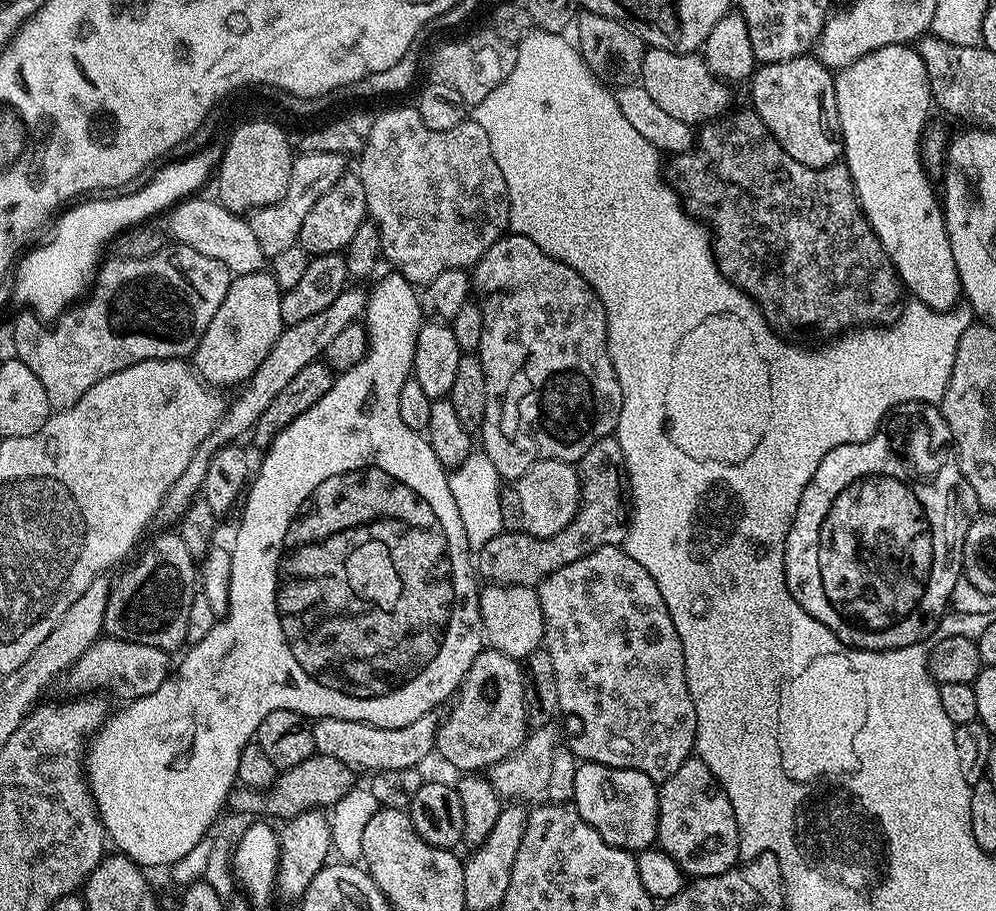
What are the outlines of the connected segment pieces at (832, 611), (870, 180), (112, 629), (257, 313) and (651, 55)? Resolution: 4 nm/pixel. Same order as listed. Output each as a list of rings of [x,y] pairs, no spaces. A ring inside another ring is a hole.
[[[918,403],[907,405],[907,407],[897,407],[895,411],[885,419],[882,427],[866,442],[838,446],[834,450],[830,450],[830,454],[826,454],[826,458],[822,458],[822,462],[818,462],[818,470],[814,470],[810,482],[802,490],[802,498],[798,502],[798,510],[794,514],[792,525],[788,531],[788,537],[784,543],[784,573],[786,574],[786,586],[790,590],[790,594],[794,594],[798,606],[802,606],[802,610],[806,610],[806,614],[810,614],[810,618],[818,618],[818,622],[822,622],[822,626],[829,628],[843,644],[848,644],[851,648],[865,648],[866,650],[874,650],[875,652],[885,652],[891,648],[901,648],[902,646],[910,646],[911,644],[924,644],[926,640],[924,636],[930,635],[931,632],[935,633],[940,626],[940,617],[943,616],[945,612],[949,611],[951,591],[954,590],[954,584],[958,582],[958,578],[962,575],[961,565],[964,563],[964,539],[966,538],[966,530],[970,530],[973,520],[976,519],[980,511],[980,503],[974,494],[974,490],[970,490],[970,482],[966,482],[966,478],[960,472],[960,463],[956,461],[956,450],[952,443],[950,426],[946,426],[946,418],[940,413],[939,407],[935,404]]]
[[[906,44],[882,46],[882,50],[874,50],[858,58],[858,62],[839,69],[834,79],[842,163],[850,170],[860,209],[900,275],[901,285],[907,291],[909,288],[916,295],[913,297],[927,308],[935,312],[952,311],[962,300],[960,279],[954,266],[948,228],[944,225],[944,210],[937,189],[935,192],[928,181],[930,172],[922,159],[922,137],[929,123],[928,111],[934,108],[923,58],[915,47]]]
[[[175,531],[156,536],[144,548],[129,572],[111,585],[104,632],[114,640],[133,640],[161,648],[169,654],[186,644],[186,622],[190,622],[190,602],[198,595],[198,564],[186,550],[186,542]]]
[[[268,270],[242,274],[229,283],[226,298],[222,298],[222,306],[218,306],[218,314],[210,318],[206,334],[202,334],[196,351],[190,357],[191,367],[205,385],[243,385],[254,370],[262,366],[262,358],[270,354],[270,346],[278,342],[286,327],[282,318],[281,295],[282,289]]]
[[[649,47],[642,58],[642,74],[639,83],[678,122],[693,126],[703,125],[713,118],[720,118],[729,111],[728,103],[732,92],[725,81],[712,75],[703,55],[696,52],[671,52],[661,48]]]

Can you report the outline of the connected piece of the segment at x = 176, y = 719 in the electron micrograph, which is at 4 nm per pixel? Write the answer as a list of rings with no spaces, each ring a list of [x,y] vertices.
[[[395,270],[389,273],[373,286],[372,292],[370,288],[366,296],[362,323],[368,333],[368,352],[362,362],[339,373],[333,379],[330,390],[326,390],[326,394],[322,394],[322,398],[318,398],[318,402],[314,402],[306,414],[298,414],[290,426],[272,439],[263,453],[265,456],[260,469],[257,472],[255,469],[251,477],[250,487],[242,500],[244,517],[240,520],[236,541],[230,544],[232,561],[227,614],[217,619],[216,625],[210,634],[206,634],[206,638],[202,638],[202,642],[191,645],[183,653],[185,656],[181,658],[180,665],[177,668],[175,665],[174,671],[166,682],[162,682],[162,686],[158,686],[158,690],[154,690],[154,694],[127,701],[121,712],[113,711],[87,745],[84,771],[107,839],[111,843],[113,840],[123,855],[129,856],[145,870],[173,866],[209,835],[208,827],[215,822],[220,811],[225,811],[228,796],[237,787],[238,758],[255,737],[266,714],[274,710],[290,710],[305,718],[342,718],[379,728],[410,726],[414,718],[422,718],[422,714],[439,709],[439,704],[459,689],[474,658],[482,651],[480,593],[474,575],[474,560],[468,557],[470,549],[466,542],[466,530],[462,530],[462,518],[458,518],[458,506],[454,506],[454,494],[450,494],[448,472],[438,462],[427,439],[421,433],[410,430],[410,426],[402,422],[402,414],[398,414],[398,390],[402,390],[404,383],[412,376],[414,346],[425,315],[412,283]]]

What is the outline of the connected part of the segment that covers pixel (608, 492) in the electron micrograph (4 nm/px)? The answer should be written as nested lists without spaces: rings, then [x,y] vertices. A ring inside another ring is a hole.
[[[615,435],[594,442],[594,446],[590,446],[590,450],[586,450],[586,454],[578,462],[578,471],[580,508],[570,526],[550,538],[531,536],[523,530],[505,530],[490,538],[490,542],[486,542],[486,546],[478,550],[478,572],[481,577],[485,576],[485,581],[493,584],[536,586],[541,580],[554,574],[554,570],[562,570],[562,566],[578,562],[578,558],[588,556],[594,550],[623,545],[628,533],[630,508],[626,503],[624,455]]]

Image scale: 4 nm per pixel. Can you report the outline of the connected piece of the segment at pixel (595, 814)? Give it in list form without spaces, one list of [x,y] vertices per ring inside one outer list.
[[[581,763],[574,774],[574,798],[571,803],[578,810],[578,814],[594,830],[598,830],[600,837],[610,846],[629,850],[644,850],[648,843],[656,840],[656,819],[660,809],[657,781],[646,774],[629,768],[611,768],[605,764]]]

